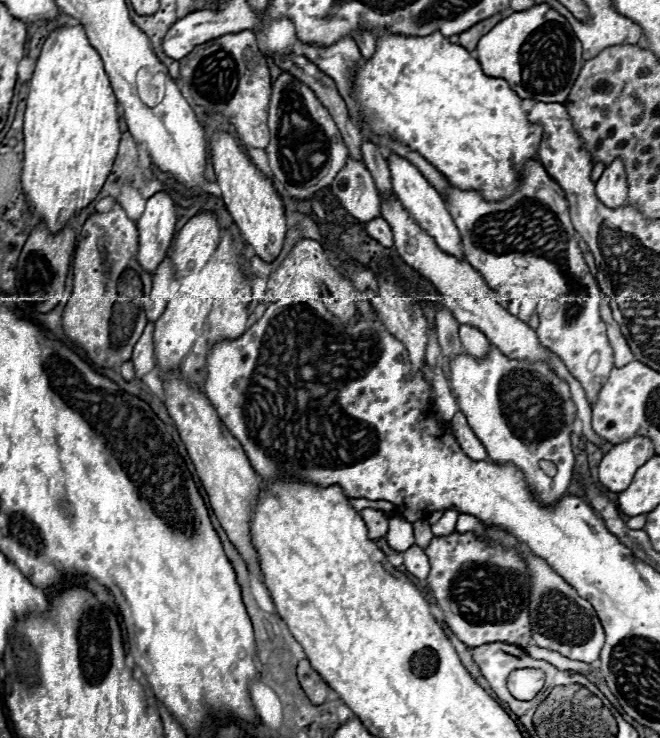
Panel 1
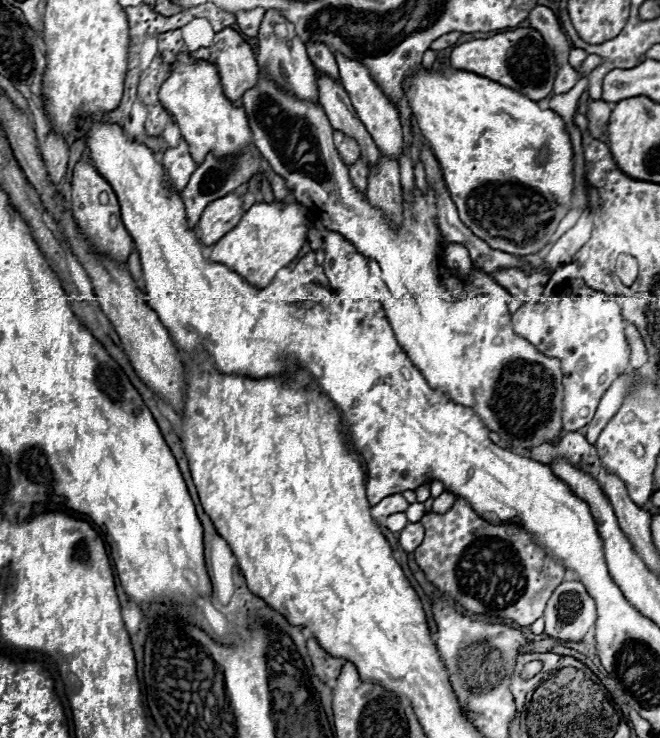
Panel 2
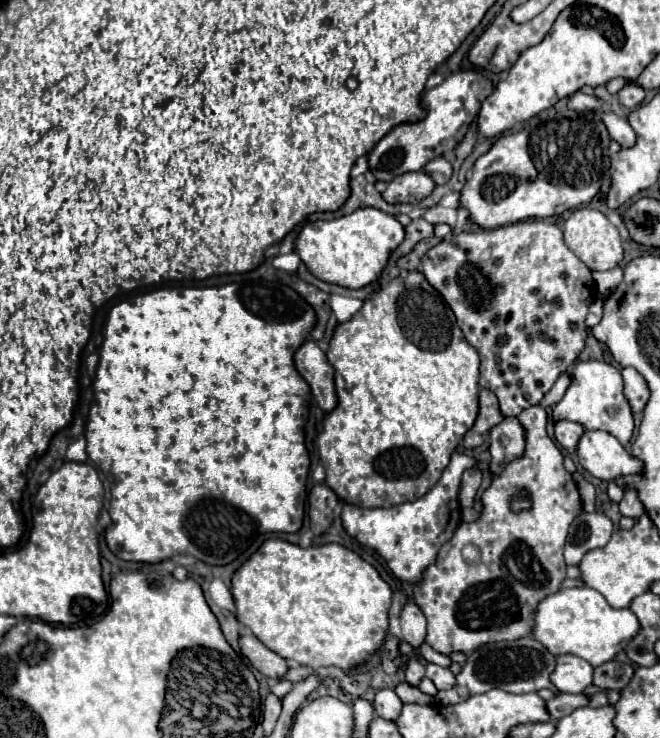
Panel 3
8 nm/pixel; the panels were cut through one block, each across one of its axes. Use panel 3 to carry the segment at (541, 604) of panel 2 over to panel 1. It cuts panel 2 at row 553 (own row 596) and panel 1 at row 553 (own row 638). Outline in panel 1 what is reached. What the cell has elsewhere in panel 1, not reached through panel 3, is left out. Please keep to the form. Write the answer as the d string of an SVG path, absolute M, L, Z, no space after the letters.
M450 534L432 538L426 548L426 556L430 558L432 570L428 574L428 586L440 602L444 610L444 622L448 628L470 648L490 644L490 642L506 642L526 648L530 642L530 618L528 618L528 572L522 556L514 550L490 548L484 540L474 534Z

